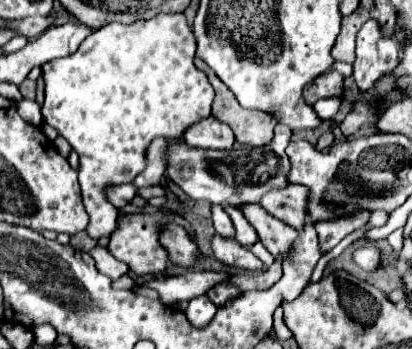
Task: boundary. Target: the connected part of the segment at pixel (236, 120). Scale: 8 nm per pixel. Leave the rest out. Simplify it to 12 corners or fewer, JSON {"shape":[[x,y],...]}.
{"shape":[[204,64],[216,90],[212,116],[226,122],[240,144],[266,146],[277,121],[266,112],[244,110],[236,96]]}

